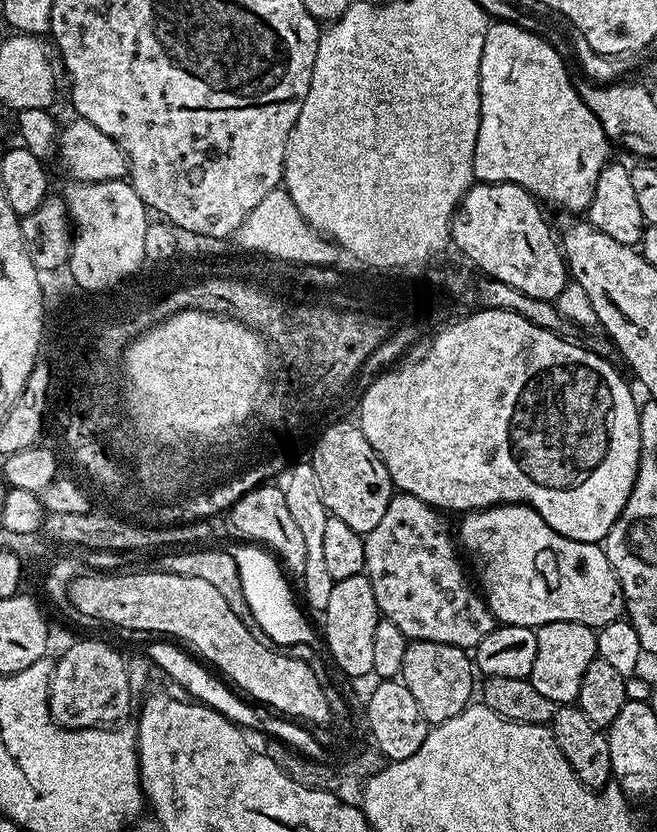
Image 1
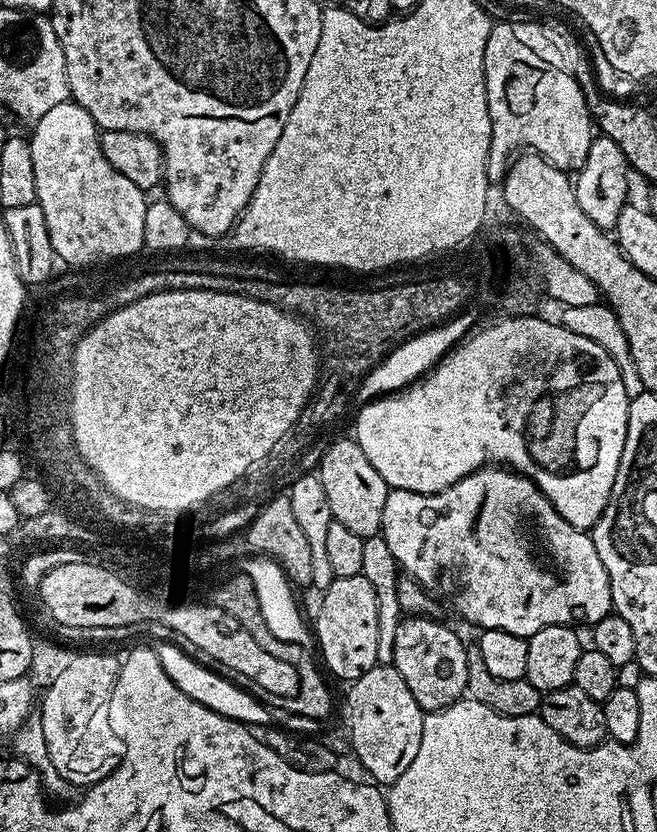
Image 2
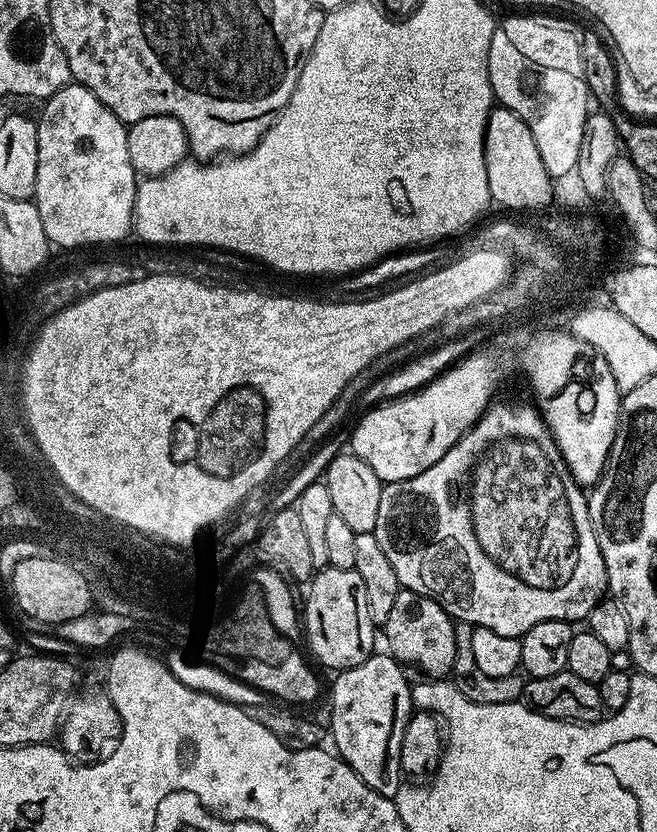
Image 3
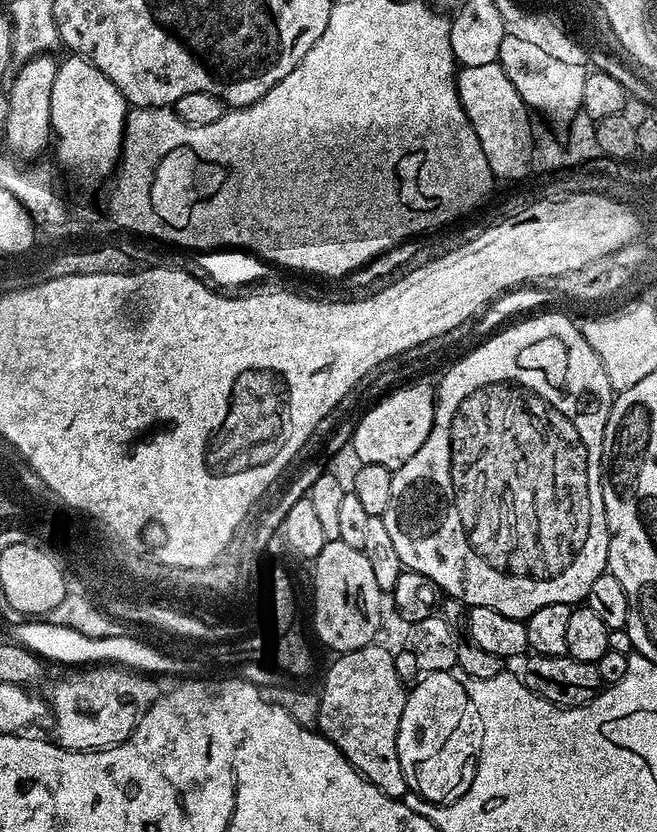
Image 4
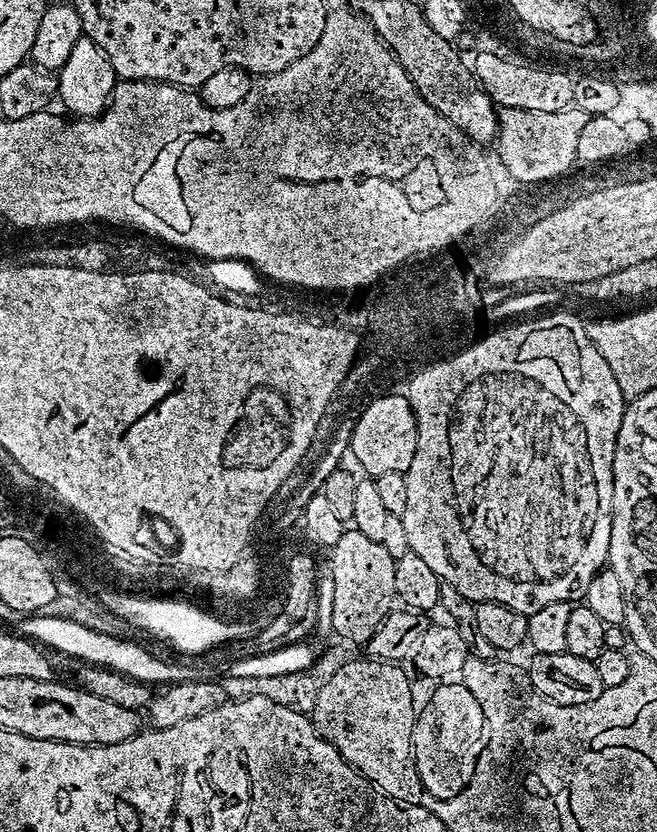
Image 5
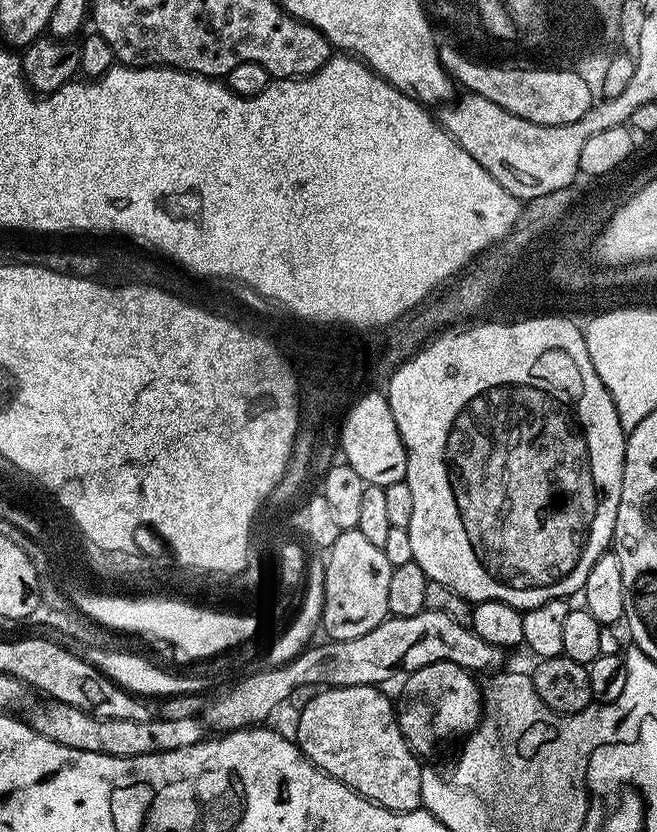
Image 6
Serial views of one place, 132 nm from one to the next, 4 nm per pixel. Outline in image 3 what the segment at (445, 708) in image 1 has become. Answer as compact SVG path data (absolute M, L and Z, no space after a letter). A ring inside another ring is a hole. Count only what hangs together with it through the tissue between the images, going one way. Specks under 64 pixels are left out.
M402 590L394 598L390 618L382 625L382 636L388 639L391 655L401 665L413 664L421 668L428 678L444 678L451 673L456 653L456 624L444 605L417 592Z

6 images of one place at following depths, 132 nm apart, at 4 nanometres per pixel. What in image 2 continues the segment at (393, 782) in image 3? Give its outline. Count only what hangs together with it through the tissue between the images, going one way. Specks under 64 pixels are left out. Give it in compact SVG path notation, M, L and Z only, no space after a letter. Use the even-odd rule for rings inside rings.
M391 666L371 668L347 685L348 728L352 731L352 748L360 764L371 779L380 786L390 786L402 774L406 766L414 762L418 746L422 742L422 726L426 713L414 702L410 686L402 682L402 674Z

